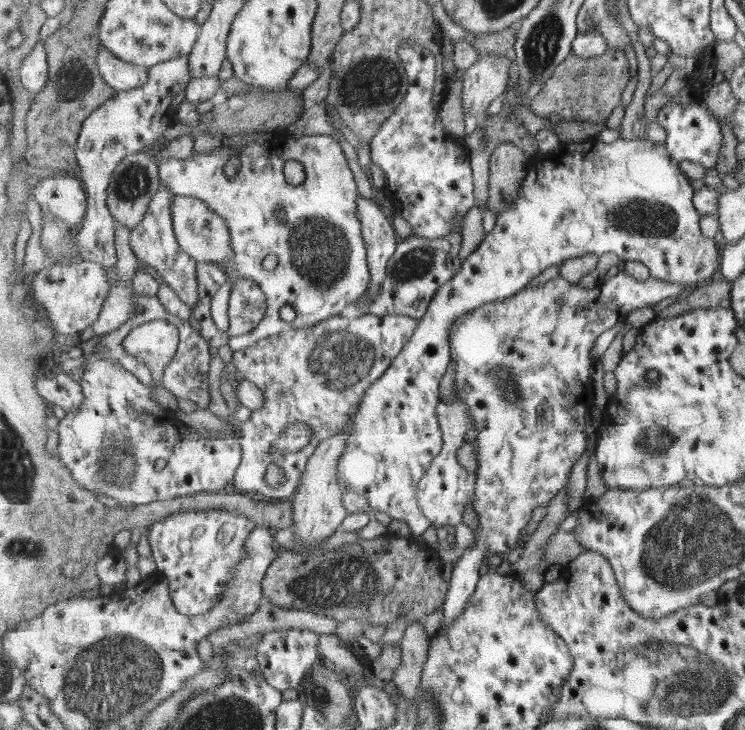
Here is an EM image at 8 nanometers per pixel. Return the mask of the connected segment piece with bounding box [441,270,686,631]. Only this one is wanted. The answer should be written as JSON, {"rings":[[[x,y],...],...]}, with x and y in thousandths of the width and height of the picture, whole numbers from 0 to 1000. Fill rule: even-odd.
{"rings":[[[835,370],[795,396],[749,378],[726,390],[710,390],[686,408],[646,418],[611,440],[604,455],[604,475],[612,534],[630,555],[642,593],[636,603],[643,615],[643,644],[635,696],[642,708],[642,725],[636,729],[638,751],[621,759],[607,779],[592,864],[624,836],[644,797],[643,778],[651,764],[663,758],[679,763],[697,749],[697,740],[706,737],[703,726],[713,712],[713,701],[738,692],[761,667],[770,636],[787,622],[788,566],[796,558],[800,533],[795,507],[801,492],[797,493],[795,479],[804,460],[850,425],[882,419],[893,408],[909,407],[919,393],[877,377],[864,385],[855,384]]]}

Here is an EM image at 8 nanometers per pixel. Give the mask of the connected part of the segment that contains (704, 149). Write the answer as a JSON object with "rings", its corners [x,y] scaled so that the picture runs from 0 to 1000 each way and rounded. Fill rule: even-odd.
{"rings":[[[942,133],[932,141],[922,142],[922,145],[917,145],[911,140],[898,138],[883,152],[882,160],[885,170],[894,175],[893,196],[903,219],[910,222],[925,219],[956,233],[962,227],[965,211],[970,203],[970,178],[968,178],[962,162],[957,160],[948,141]]]}

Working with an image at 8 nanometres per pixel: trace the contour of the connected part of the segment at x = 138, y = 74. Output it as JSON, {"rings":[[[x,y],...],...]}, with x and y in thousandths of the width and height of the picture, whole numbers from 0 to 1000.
{"rings":[[[134,60],[128,82],[134,103],[154,125],[172,125],[200,112],[200,96],[196,92],[149,77],[148,68],[138,60]]]}

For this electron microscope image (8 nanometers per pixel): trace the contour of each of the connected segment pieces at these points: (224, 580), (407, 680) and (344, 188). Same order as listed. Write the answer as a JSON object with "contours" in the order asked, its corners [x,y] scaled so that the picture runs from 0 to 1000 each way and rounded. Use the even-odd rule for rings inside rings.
{"contours":[[[[278,697],[235,703],[204,719],[199,744],[212,781],[226,792],[236,836],[254,845],[285,838],[298,822],[314,781],[332,760],[329,747],[345,718],[321,700]]],[[[554,851],[548,856],[540,874],[540,908],[529,921],[528,933],[534,945],[544,953],[546,962],[554,964],[560,956],[570,908],[579,888],[579,871],[569,856],[569,851]]],[[[385,175],[370,177],[365,181],[365,193],[340,193],[319,208],[322,232],[315,242],[302,241],[302,227],[310,219],[307,200],[297,200],[286,208],[259,211],[252,218],[219,218],[215,223],[215,242],[217,253],[231,258],[238,267],[258,268],[272,273],[286,290],[291,290],[299,301],[306,304],[311,318],[311,336],[317,342],[314,362],[305,370],[305,385],[283,411],[283,433],[294,452],[306,453],[307,430],[306,415],[314,386],[323,379],[344,384],[360,405],[360,426],[356,436],[337,453],[323,460],[309,462],[309,477],[315,481],[329,479],[354,463],[369,460],[389,449],[417,449],[435,441],[446,433],[458,433],[458,427],[475,416],[494,397],[499,385],[499,371],[494,360],[494,338],[490,334],[489,315],[482,296],[481,274],[483,274],[479,249],[474,233],[468,230],[466,214],[454,192],[438,184],[423,186],[403,186],[387,190]],[[384,218],[403,222],[409,244],[404,252],[392,255],[383,244]],[[372,288],[381,289],[384,301],[372,299]],[[369,348],[373,360],[365,370],[356,370],[353,356],[356,351]],[[388,416],[393,419],[397,433],[391,441],[380,440],[377,422]]]]}

